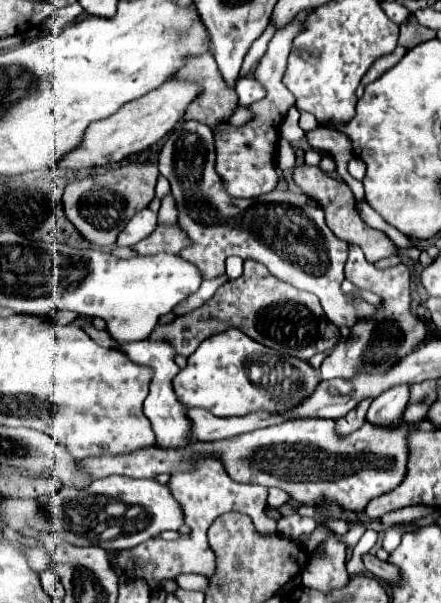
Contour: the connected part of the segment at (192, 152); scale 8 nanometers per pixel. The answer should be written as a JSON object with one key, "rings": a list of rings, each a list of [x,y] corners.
{"rings":[[[186,121],[174,129],[160,151],[158,169],[172,185],[178,225],[190,239],[190,245],[184,247],[180,255],[200,269],[202,279],[224,275],[226,257],[238,255],[266,265],[280,281],[318,295],[324,315],[338,327],[352,327],[360,319],[376,313],[376,307],[366,301],[350,299],[342,293],[340,285],[344,281],[348,243],[332,233],[322,207],[314,199],[282,189],[252,199],[234,199],[224,193],[214,171],[214,137],[210,127]]]}

